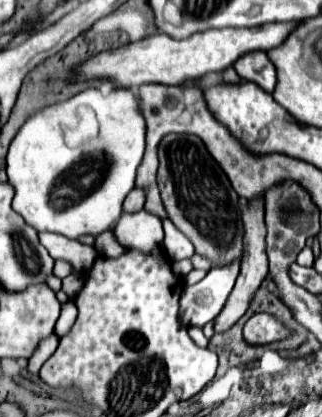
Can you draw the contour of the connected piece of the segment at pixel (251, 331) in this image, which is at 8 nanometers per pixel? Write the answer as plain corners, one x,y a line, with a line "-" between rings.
269,313
253,315
243,327
243,337
251,345
265,345
265,343
281,341
287,335
289,335
289,329
281,321
271,317

